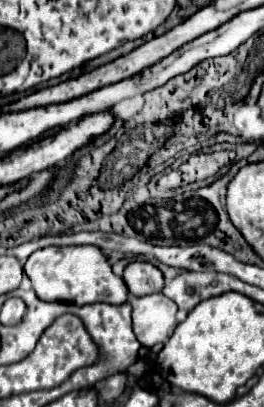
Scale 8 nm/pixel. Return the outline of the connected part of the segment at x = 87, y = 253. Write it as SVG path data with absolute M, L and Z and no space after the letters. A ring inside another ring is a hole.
M48 246L26 260L24 272L36 296L44 302L70 302L82 306L92 302L124 304L128 298L124 280L112 272L108 258L96 246Z

